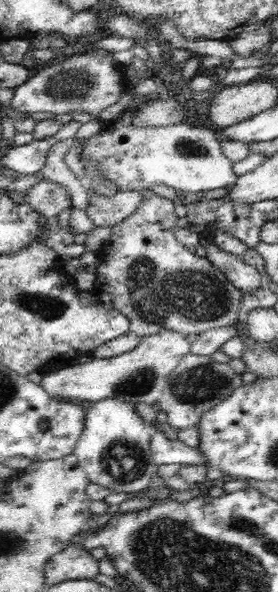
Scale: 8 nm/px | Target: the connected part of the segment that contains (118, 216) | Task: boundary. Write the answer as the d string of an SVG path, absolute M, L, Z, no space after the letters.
M89 188L86 189L86 195L90 205L84 211L94 224L94 228L114 227L135 212L145 200L145 192L147 190L127 190L127 192L117 191L111 196L105 196Z

